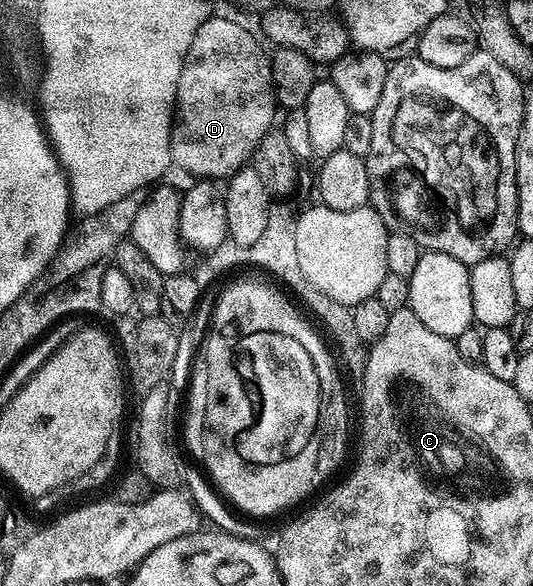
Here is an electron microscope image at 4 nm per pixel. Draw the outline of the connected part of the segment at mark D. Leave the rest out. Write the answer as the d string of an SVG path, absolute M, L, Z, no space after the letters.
M220 18L213 23L207 23L192 37L192 46L188 46L188 54L184 58L184 70L180 70L180 82L178 83L178 103L176 105L176 123L170 132L170 158L175 165L178 164L186 172L191 172L194 178L229 178L238 172L241 168L247 167L251 163L251 156L259 145L260 140L264 138L265 132L275 127L274 108L276 101L274 99L274 83L272 82L272 70L270 69L270 56L268 52L258 45L259 37L249 32L244 25L237 19L227 22Z

